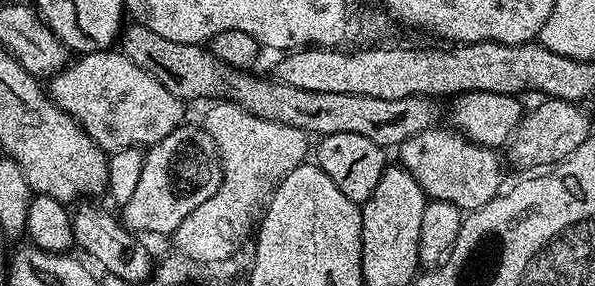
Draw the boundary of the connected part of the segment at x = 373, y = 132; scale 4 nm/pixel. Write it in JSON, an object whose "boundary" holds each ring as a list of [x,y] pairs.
{"boundary":[[[128,24],[121,33],[121,52],[128,57],[141,71],[149,71],[165,91],[173,91],[180,101],[190,103],[199,101],[202,97],[208,97],[208,102],[230,103],[239,105],[245,111],[249,111],[258,117],[264,117],[277,123],[292,125],[298,129],[304,129],[309,135],[319,133],[320,138],[338,133],[349,135],[365,135],[365,139],[373,139],[373,143],[384,147],[397,147],[405,139],[417,135],[421,131],[432,128],[435,121],[436,102],[429,97],[406,97],[405,99],[373,99],[369,95],[349,95],[348,93],[330,93],[329,91],[301,91],[297,87],[284,85],[278,79],[266,81],[263,77],[254,77],[251,71],[232,69],[224,61],[220,61],[214,53],[208,51],[203,45],[190,45],[189,43],[173,43],[157,31],[149,31],[149,27]]]}

